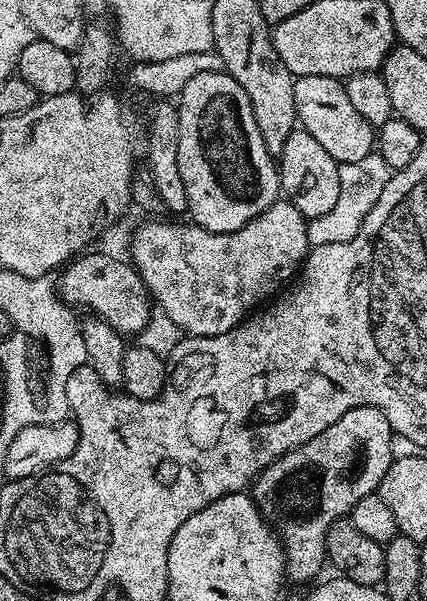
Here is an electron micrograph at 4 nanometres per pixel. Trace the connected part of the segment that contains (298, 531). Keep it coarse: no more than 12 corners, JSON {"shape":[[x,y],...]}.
{"shape":[[353,408],[252,481],[296,583],[332,522],[377,492],[394,448]]}

